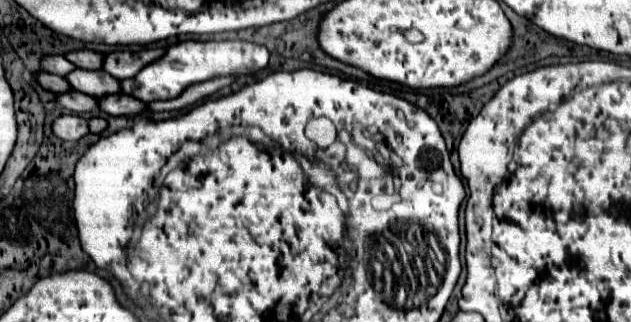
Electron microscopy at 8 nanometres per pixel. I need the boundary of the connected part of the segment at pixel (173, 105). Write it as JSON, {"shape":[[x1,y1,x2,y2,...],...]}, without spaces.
{"shape":[[220,75,220,77,216,77,216,79,204,81,204,83,196,83,196,85,188,87,188,89,184,89,184,91,182,91,178,97,174,97,174,99,148,103,148,111,174,111,174,109,188,107,188,105,192,105,192,103,196,103,196,101,200,101,200,99,216,93,216,91,220,91,222,87,226,87,226,85,234,83,234,81,236,81,236,77,232,77,232,75]]}

